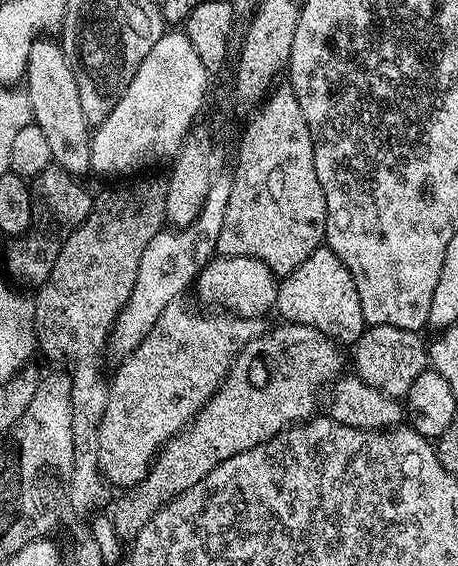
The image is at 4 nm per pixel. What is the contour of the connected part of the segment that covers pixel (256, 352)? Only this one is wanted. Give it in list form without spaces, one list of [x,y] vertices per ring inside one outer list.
[[[285,321],[279,324],[279,327],[271,326],[262,335],[250,339],[240,348],[238,355],[231,362],[230,370],[226,372],[225,379],[211,399],[203,405],[201,411],[190,420],[190,424],[179,435],[173,435],[160,448],[144,478],[135,487],[129,488],[123,494],[126,496],[118,504],[117,502],[113,504],[115,533],[121,540],[133,541],[167,502],[196,485],[206,474],[212,472],[218,463],[235,457],[238,453],[244,453],[245,450],[250,450],[262,442],[268,442],[270,438],[276,437],[288,427],[315,418],[319,410],[318,394],[321,393],[322,387],[329,388],[332,381],[343,374],[343,348],[324,333],[320,333],[320,329]]]

